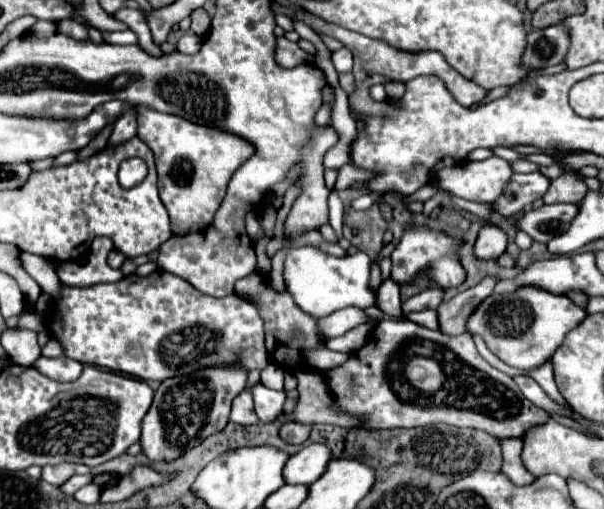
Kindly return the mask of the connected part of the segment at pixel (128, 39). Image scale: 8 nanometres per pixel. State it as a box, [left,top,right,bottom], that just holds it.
[102,30,138,44]

